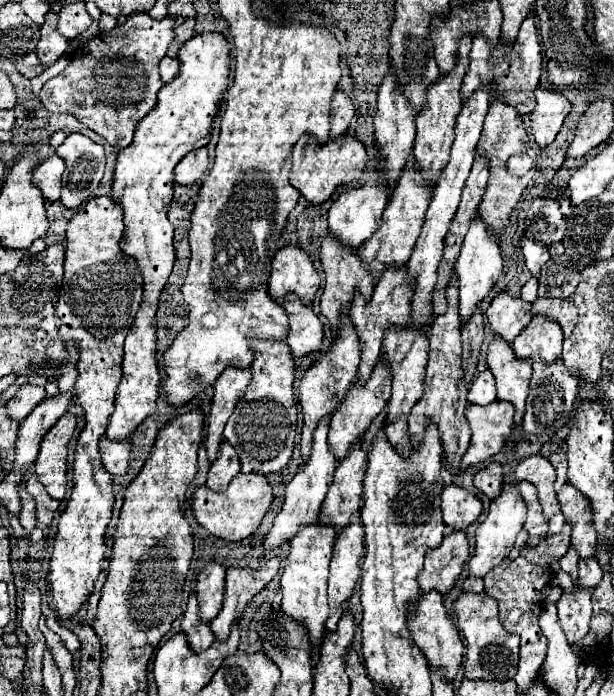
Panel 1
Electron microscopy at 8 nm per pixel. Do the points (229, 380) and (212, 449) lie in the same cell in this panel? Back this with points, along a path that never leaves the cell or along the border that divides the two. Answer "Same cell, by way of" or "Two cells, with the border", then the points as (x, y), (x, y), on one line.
Same cell, by way of (216, 429)

